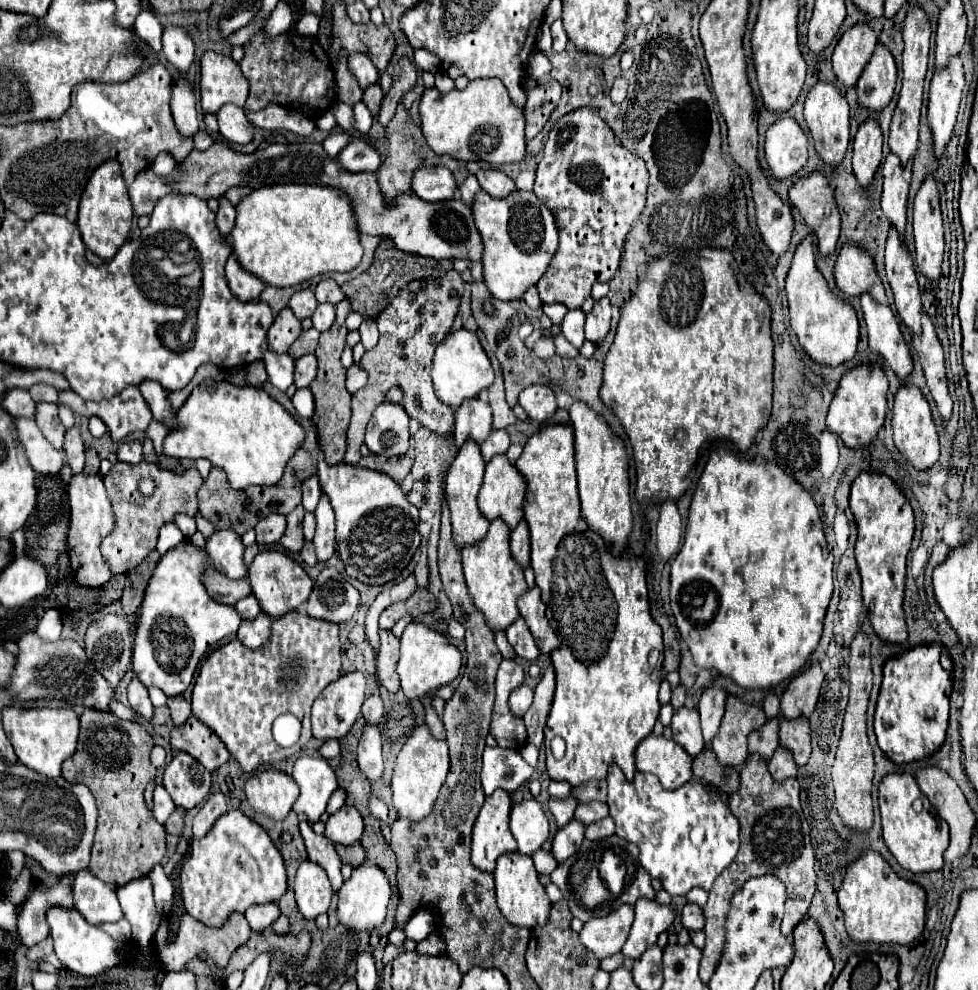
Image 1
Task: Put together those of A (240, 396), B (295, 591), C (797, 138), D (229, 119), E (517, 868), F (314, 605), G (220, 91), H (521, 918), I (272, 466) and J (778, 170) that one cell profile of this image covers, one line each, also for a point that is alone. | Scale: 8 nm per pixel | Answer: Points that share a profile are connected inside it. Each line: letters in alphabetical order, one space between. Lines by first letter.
A I
B
C J
D
E H
F
G

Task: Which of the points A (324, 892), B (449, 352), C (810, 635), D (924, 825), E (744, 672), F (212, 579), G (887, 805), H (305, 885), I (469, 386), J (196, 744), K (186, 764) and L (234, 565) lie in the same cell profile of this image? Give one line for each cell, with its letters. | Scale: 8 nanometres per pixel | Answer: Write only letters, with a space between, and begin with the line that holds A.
A H
B I
C E
D G
F
J
K
L

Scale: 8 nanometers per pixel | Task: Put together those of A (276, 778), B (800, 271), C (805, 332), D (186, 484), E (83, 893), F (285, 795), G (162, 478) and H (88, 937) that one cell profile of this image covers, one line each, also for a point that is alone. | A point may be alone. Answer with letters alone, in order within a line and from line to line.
A F
B C
D G
E
H

